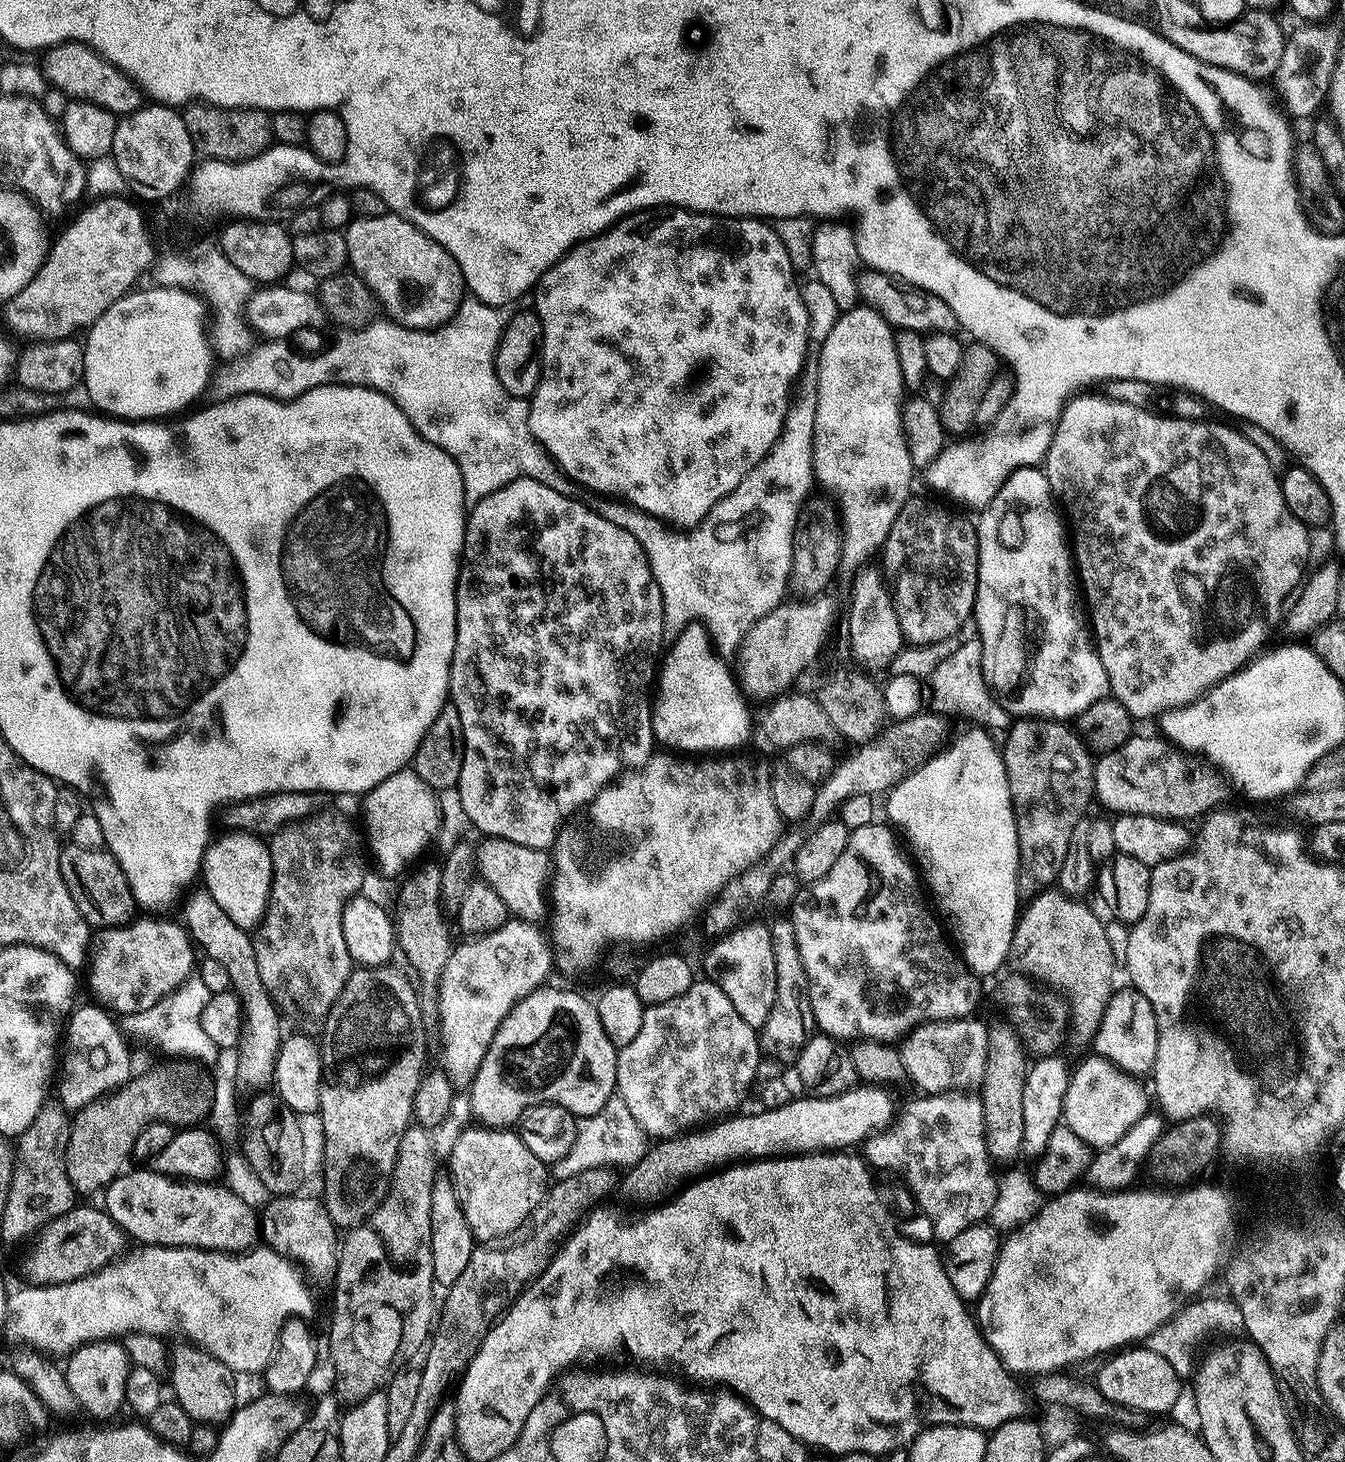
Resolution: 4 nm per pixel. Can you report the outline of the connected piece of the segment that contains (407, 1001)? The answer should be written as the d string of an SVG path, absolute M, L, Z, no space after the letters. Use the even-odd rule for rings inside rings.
M387 963L375 966L353 967L350 978L344 983L342 994L334 1002L327 1016L323 1017L324 1037L319 1037L318 1043L322 1049L320 1057L324 1063L324 1084L320 1089L320 1111L318 1121L324 1127L324 1192L322 1203L332 1216L332 1222L337 1229L347 1230L355 1228L357 1224L365 1223L371 1217L372 1211L384 1202L384 1195L388 1192L388 1185L392 1183L392 1171L396 1165L398 1142L402 1134L410 1126L412 1120L412 1099L418 1090L420 1080L424 1077L428 1060L428 1032L424 1029L424 1012L420 1009L420 1000L412 989L412 984L396 968L390 968Z

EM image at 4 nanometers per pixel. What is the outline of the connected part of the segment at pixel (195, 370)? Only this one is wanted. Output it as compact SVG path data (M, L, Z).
M151 287L133 290L114 302L114 306L110 306L110 310L106 310L106 314L102 314L102 318L95 320L87 329L88 340L83 341L82 388L88 391L89 398L97 404L95 407L101 413L129 422L156 422L191 409L197 403L195 400L206 392L214 375L205 305L192 292L184 292L180 288Z

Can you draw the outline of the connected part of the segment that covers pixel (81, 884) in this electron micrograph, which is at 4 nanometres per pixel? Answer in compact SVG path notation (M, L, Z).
M69 843L61 851L60 869L66 890L70 890L70 898L74 898L74 906L78 906L82 918L86 918L89 926L99 930L122 928L132 923L138 905L126 882L126 874L122 874L122 866L118 866L111 852L104 848L82 850L82 846Z

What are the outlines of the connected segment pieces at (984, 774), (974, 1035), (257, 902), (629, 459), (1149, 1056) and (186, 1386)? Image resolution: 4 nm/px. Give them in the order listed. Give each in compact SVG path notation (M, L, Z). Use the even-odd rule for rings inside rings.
M968 732L958 740L953 739L947 750L937 752L921 768L909 772L887 793L886 799L887 819L899 829L902 836L904 831L903 839L908 839L913 850L920 855L918 864L927 891L936 895L935 903L938 908L940 903L941 908L939 911L948 915L946 924L960 955L977 976L987 978L1009 959L1018 913L1022 908L1018 886L1020 851L1016 815L1012 809L1004 758L997 741L995 744L980 732Z
M976 1019L920 1024L904 1038L900 1053L905 1073L914 1080L919 1091L925 1095L964 1094L983 1085L984 1075L988 1072L989 1025Z
M228 830L225 836L220 836L217 840L215 837L204 849L204 863L202 865L203 891L208 892L210 898L214 898L214 902L218 902L218 906L222 906L222 910L226 910L226 914L230 914L234 926L245 930L255 929L256 925L263 920L264 911L268 909L268 899L272 889L272 853L269 845L265 841L263 844L260 840L263 839L251 832Z
M665 206L655 210L645 210L642 212L633 212L631 216L626 216L618 223L607 228L603 234L594 237L592 240L583 240L581 244L571 248L566 255L542 277L538 287L535 289L536 305L534 311L537 318L542 322L542 344L540 346L540 381L536 387L536 392L530 397L528 405L528 421L530 430L534 434L539 444L542 444L548 455L556 461L556 465L568 477L576 478L580 483L586 484L590 488L602 492L618 494L620 498L628 501L633 507L641 508L644 512L651 513L652 516L658 516L666 522L675 522L680 526L695 526L703 520L704 515L712 509L722 498L726 498L766 458L766 454L776 444L780 432L784 429L784 419L788 413L790 397L794 392L794 382L799 381L800 373L806 367L804 359L808 356L808 315L806 306L800 297L801 285L796 284L797 273L793 271L791 260L781 238L775 232L771 223L765 222L760 218L751 216L712 216L709 212L692 212L688 208L678 208L675 206Z
M1131 986L1117 987L1104 1011L1100 1029L1096 1031L1094 1041L1095 1055L1104 1056L1112 1064L1117 1064L1124 1071L1133 1074L1151 1073L1152 1063L1158 1050L1158 1026L1154 1010L1144 995Z
M195 1346L173 1347L170 1352L170 1377L174 1400L191 1418L193 1425L224 1426L232 1419L238 1407L236 1400L237 1377L218 1358Z

